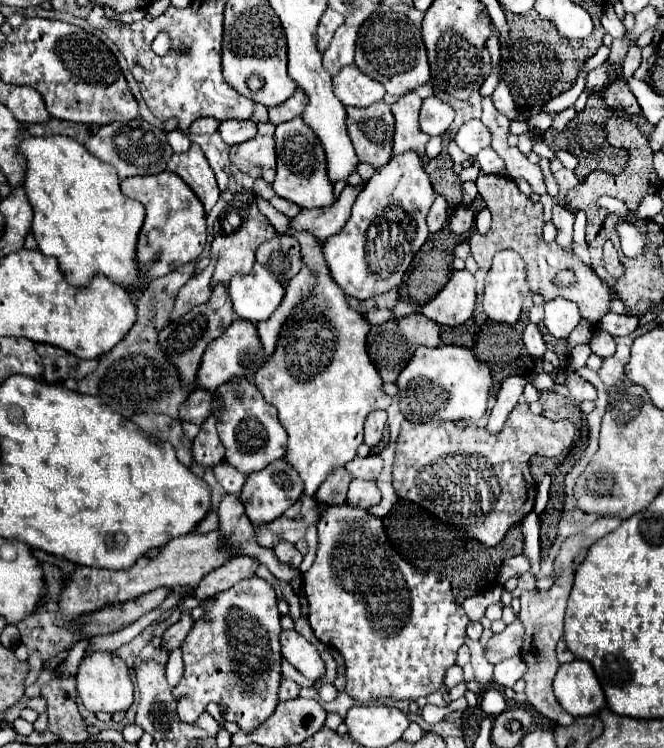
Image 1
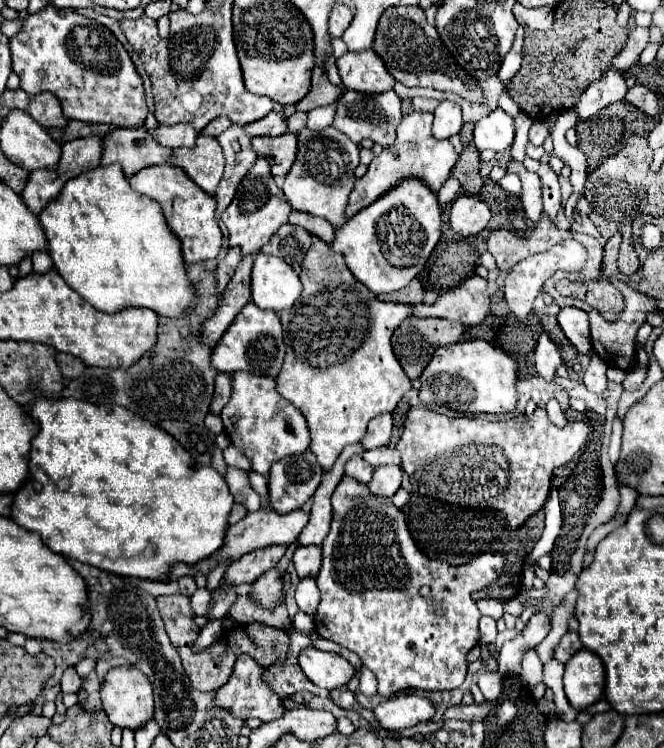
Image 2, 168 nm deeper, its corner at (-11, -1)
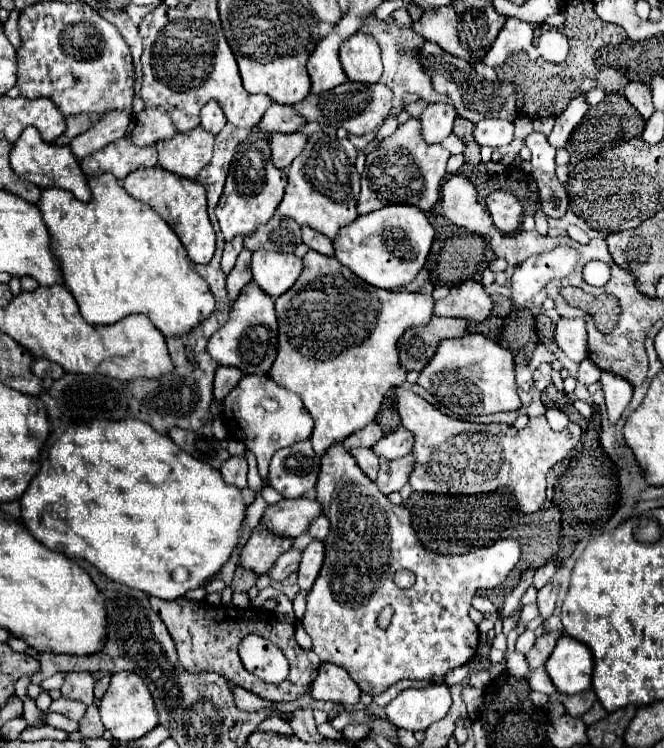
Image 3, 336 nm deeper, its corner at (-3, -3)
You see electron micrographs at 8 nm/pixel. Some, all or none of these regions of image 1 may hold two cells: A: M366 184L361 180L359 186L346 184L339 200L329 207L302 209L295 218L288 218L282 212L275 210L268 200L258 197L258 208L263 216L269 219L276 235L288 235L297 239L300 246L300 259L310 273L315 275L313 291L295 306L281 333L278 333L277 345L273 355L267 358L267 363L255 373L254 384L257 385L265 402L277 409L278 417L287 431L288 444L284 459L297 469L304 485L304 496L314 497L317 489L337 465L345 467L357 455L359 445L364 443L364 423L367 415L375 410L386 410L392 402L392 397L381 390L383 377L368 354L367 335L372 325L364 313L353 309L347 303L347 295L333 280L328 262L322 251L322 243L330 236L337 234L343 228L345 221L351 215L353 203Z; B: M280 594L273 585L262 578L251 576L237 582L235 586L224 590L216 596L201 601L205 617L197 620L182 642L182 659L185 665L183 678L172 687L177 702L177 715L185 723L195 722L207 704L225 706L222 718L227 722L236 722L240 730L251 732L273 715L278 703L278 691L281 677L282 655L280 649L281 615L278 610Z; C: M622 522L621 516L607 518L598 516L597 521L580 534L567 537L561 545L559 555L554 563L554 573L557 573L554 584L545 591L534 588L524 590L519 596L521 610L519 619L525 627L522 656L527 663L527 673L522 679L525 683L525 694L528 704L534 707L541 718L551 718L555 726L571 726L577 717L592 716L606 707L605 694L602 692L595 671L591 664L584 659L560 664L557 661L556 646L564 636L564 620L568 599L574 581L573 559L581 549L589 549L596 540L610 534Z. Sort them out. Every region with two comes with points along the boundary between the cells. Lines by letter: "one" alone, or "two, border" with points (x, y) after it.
A: two, border (290, 219), (289, 225), (291, 227), (307, 230), (322, 242)
B: one
C: two, border (560, 664), (552, 679), (553, 695), (556, 701), (575, 717)

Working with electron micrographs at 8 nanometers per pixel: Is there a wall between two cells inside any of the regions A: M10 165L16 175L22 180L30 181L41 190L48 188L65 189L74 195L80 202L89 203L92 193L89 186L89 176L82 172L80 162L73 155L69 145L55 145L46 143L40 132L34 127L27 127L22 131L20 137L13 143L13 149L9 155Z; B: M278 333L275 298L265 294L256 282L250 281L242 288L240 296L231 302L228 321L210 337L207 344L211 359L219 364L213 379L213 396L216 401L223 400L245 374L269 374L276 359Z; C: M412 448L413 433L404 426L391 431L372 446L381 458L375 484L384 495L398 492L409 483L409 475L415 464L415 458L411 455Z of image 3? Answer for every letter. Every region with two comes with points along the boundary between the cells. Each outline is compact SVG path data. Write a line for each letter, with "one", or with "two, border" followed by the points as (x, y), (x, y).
A: one
B: two, border (219, 365), (237, 366), (245, 373)
C: two, border (410, 454), (395, 458), (381, 460)

